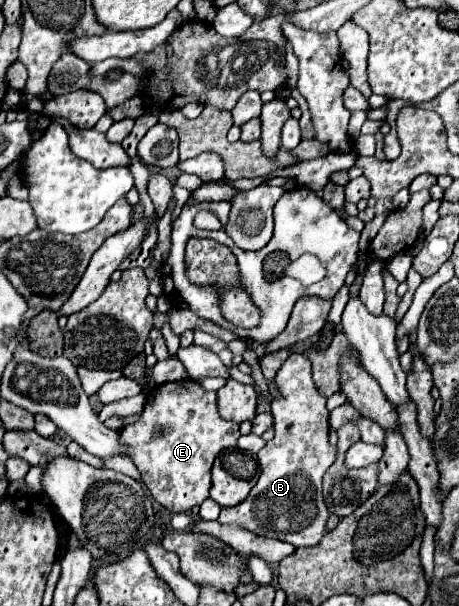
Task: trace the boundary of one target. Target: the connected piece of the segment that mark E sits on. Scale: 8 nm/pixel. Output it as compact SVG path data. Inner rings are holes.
M182 380L182 382L168 382L154 386L148 394L144 412L140 414L140 420L132 426L126 426L120 430L120 440L132 448L132 460L136 468L142 474L144 484L152 492L152 496L170 512L188 512L192 506L202 504L210 496L210 468L214 458L224 448L236 446L236 440L240 438L238 424L222 420L216 410L216 392L204 392L198 382L194 380ZM154 426L162 426L164 436L154 438Z

